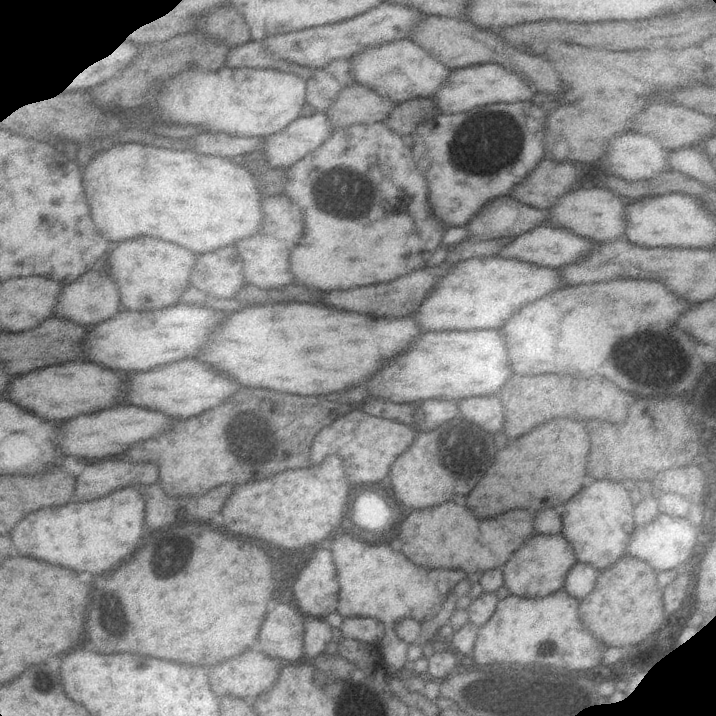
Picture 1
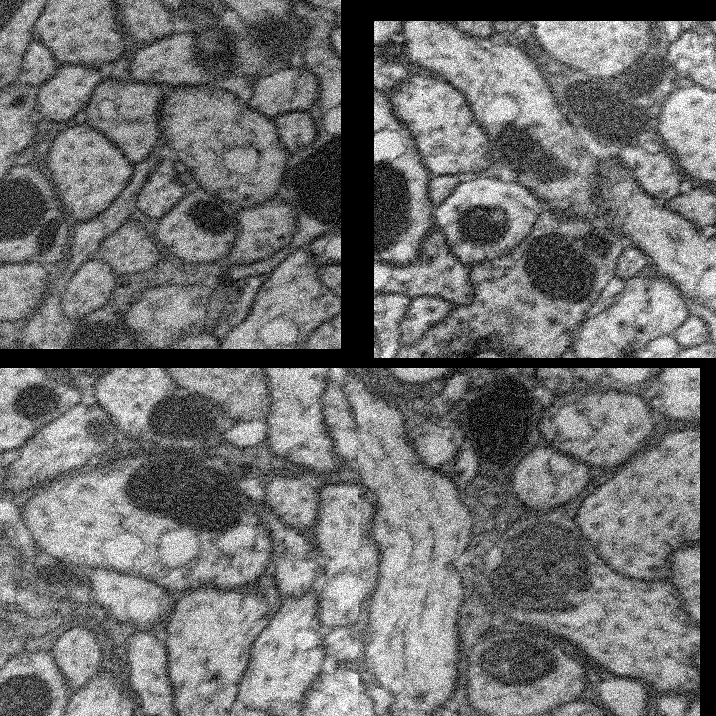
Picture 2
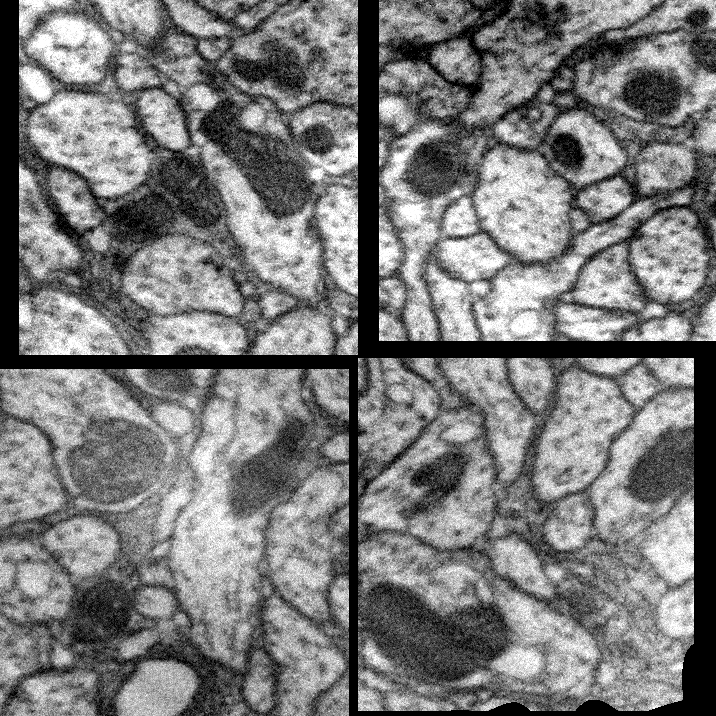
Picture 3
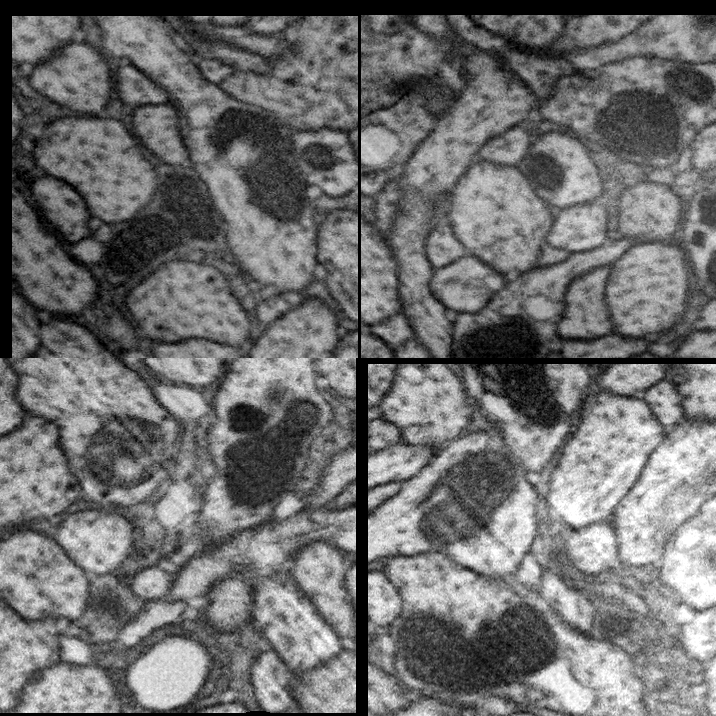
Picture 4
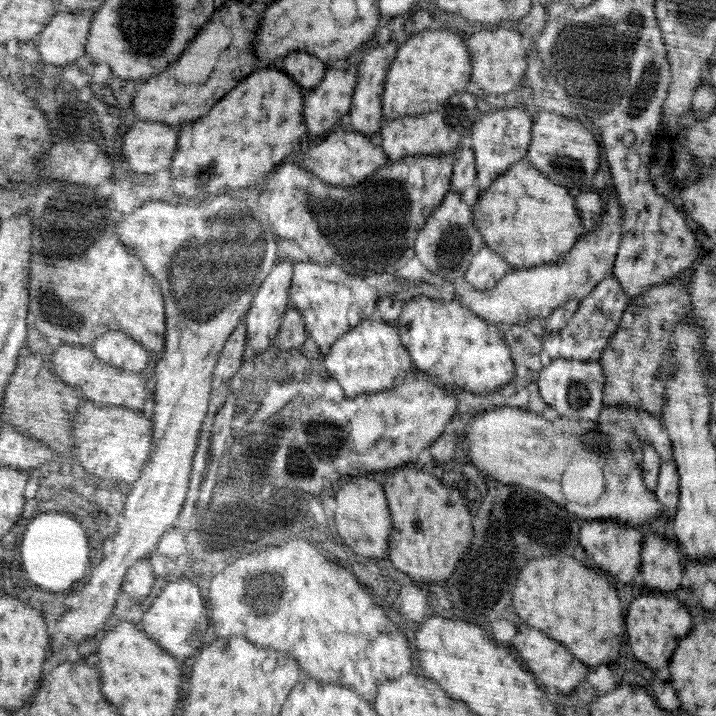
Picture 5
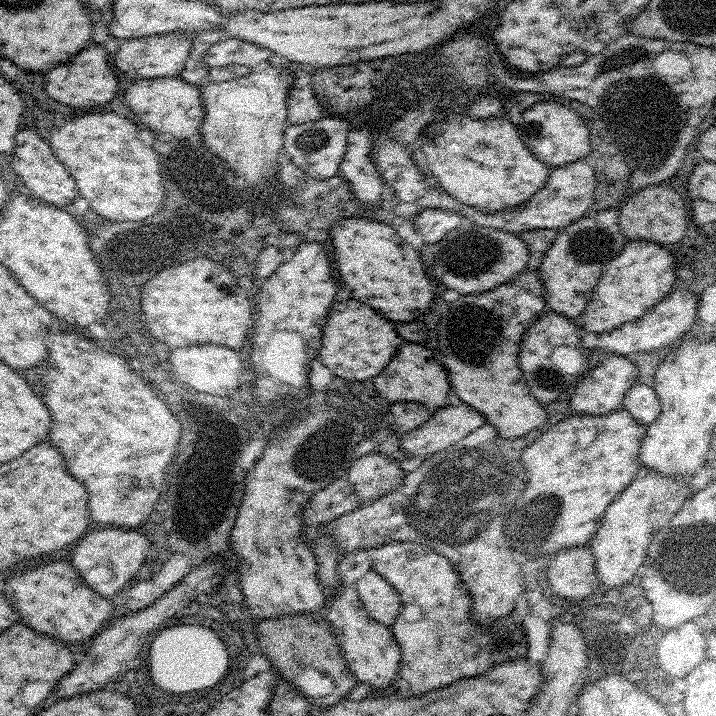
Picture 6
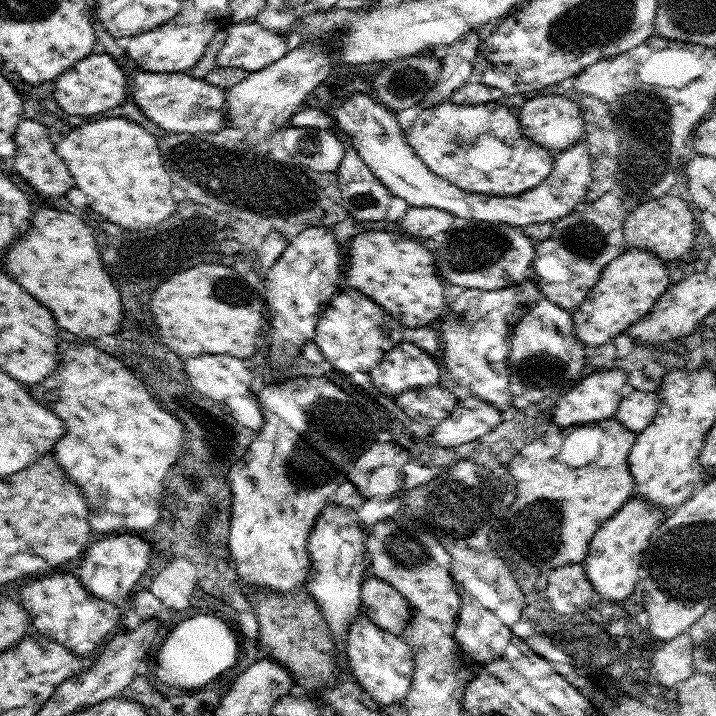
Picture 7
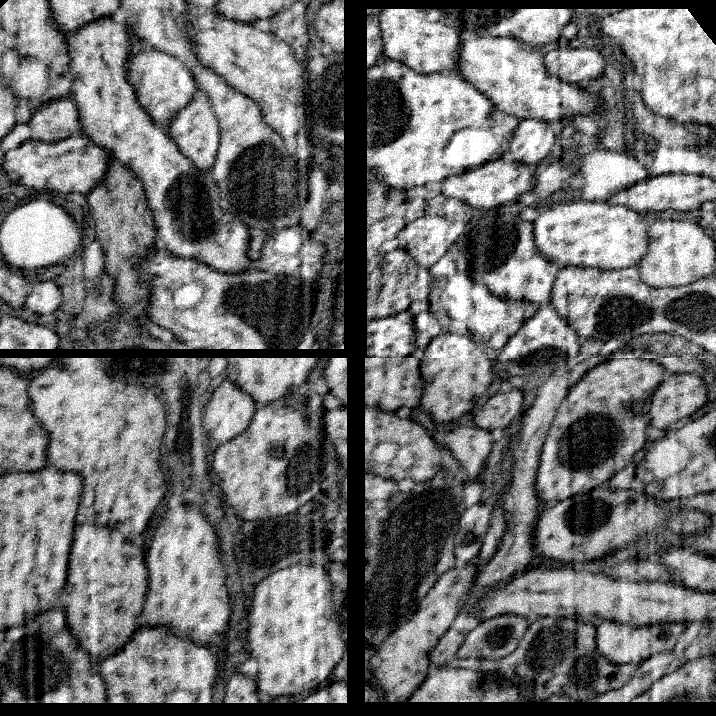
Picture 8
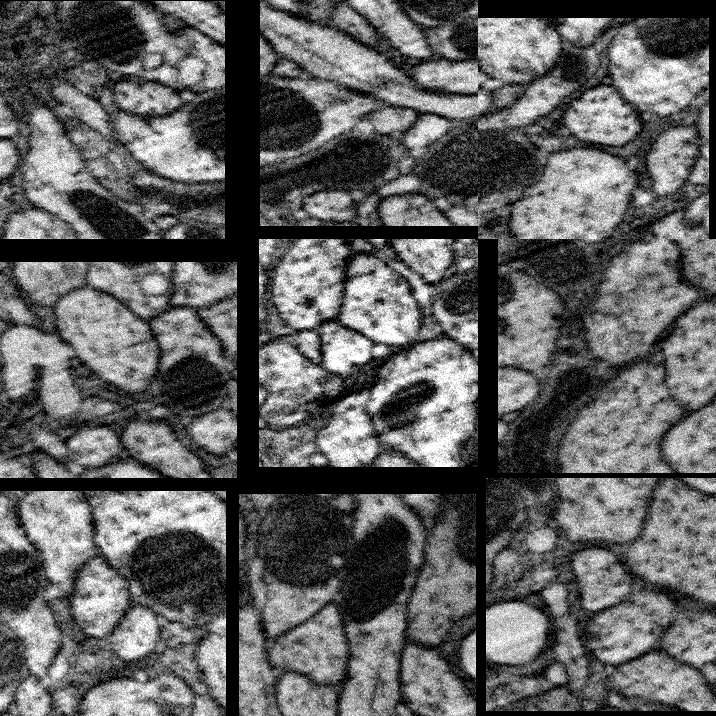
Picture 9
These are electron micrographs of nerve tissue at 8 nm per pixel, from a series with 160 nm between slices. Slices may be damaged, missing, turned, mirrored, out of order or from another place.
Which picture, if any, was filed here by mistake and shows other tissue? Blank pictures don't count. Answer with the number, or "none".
1

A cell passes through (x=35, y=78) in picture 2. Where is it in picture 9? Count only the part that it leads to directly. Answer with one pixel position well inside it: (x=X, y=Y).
(x=95, y=446)

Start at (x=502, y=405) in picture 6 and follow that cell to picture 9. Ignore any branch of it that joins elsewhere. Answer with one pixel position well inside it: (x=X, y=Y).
(x=227, y=320)

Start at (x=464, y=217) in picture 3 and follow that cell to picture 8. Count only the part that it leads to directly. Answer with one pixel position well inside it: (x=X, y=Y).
(x=501, y=410)

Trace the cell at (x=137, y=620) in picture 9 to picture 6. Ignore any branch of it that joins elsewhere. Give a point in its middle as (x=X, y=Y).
(x=572, y=574)

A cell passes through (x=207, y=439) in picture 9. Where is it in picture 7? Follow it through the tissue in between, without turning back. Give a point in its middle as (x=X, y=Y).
(x=471, y=418)

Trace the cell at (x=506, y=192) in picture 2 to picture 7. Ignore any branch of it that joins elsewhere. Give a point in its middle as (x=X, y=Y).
(x=317, y=148)

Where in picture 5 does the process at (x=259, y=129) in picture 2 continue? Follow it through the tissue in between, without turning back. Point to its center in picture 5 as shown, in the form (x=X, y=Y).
(x=531, y=222)

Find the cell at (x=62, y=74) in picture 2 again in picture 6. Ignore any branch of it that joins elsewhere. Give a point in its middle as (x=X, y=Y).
(x=600, y=392)

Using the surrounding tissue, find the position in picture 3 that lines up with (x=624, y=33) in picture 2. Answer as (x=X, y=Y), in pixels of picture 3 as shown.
(x=140, y=263)

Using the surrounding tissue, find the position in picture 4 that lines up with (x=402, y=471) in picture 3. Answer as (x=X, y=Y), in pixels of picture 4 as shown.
(x=434, y=482)

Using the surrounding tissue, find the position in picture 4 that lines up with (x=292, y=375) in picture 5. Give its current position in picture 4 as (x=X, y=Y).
(x=340, y=421)

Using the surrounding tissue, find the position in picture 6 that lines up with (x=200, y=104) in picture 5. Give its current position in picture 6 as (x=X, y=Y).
(x=618, y=505)

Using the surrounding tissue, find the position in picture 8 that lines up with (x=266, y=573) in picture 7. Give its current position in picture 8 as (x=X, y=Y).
(x=133, y=248)

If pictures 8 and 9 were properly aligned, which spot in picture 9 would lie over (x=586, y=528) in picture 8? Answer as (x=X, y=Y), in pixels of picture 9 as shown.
(x=335, y=60)

